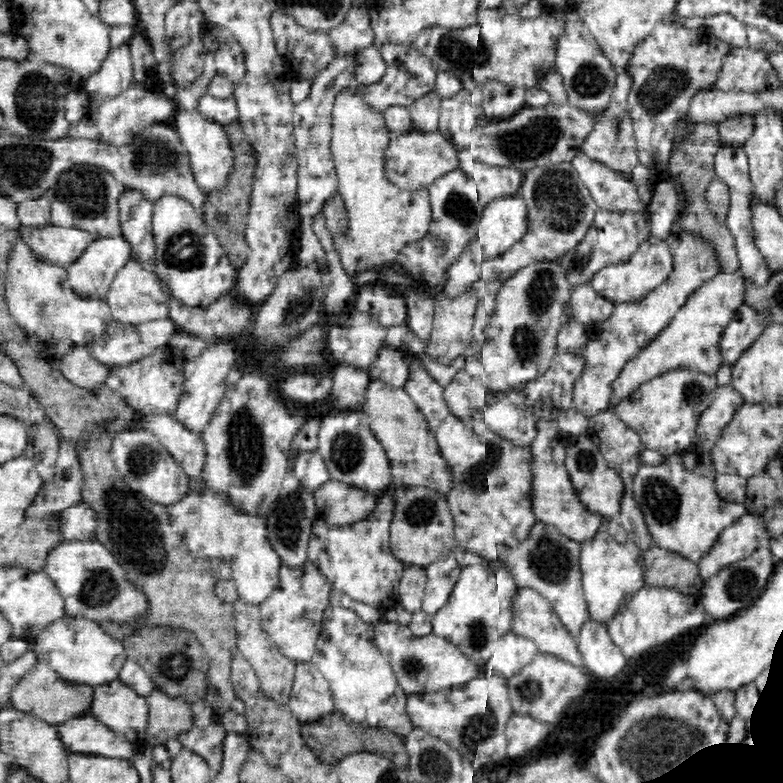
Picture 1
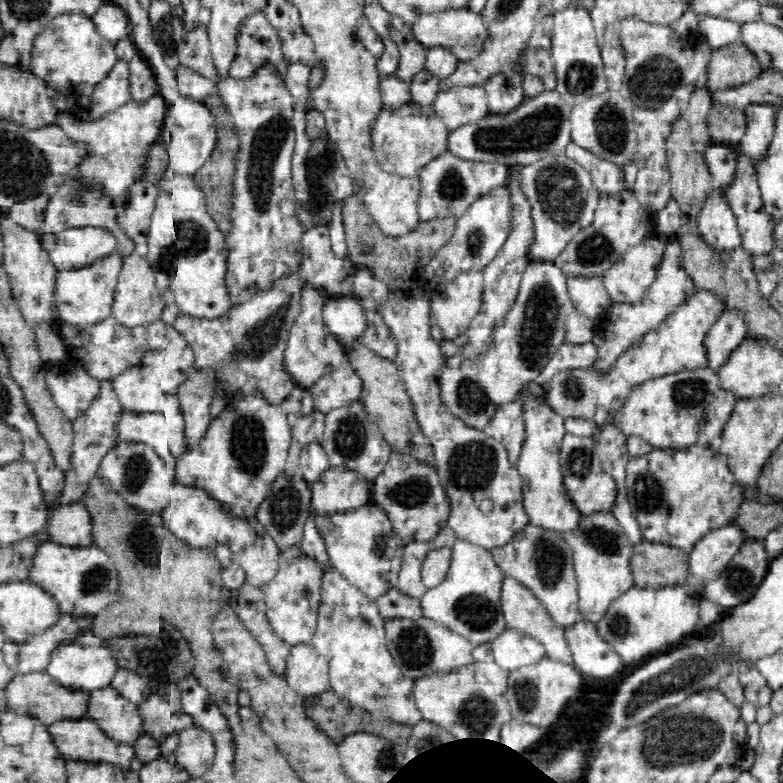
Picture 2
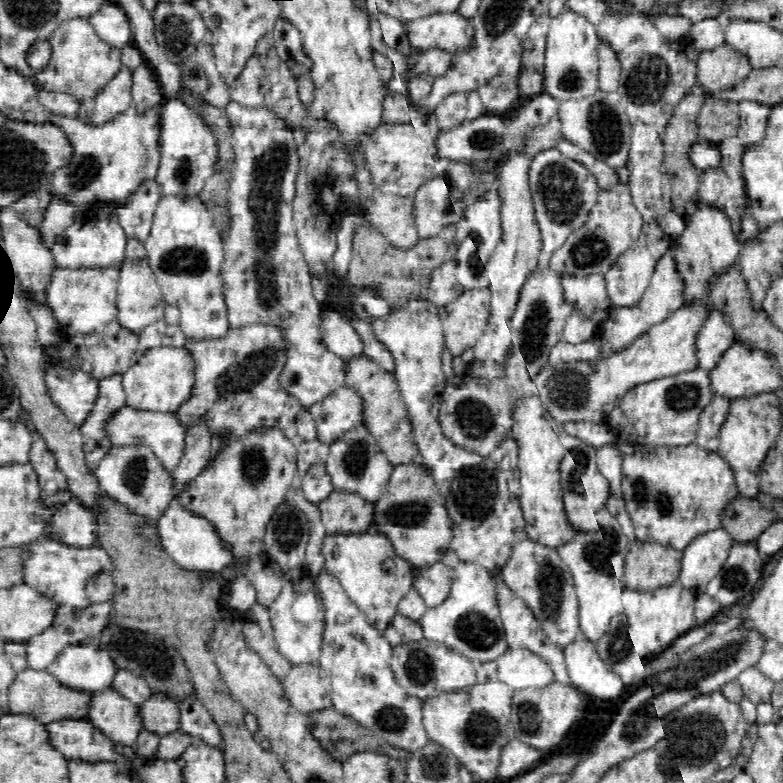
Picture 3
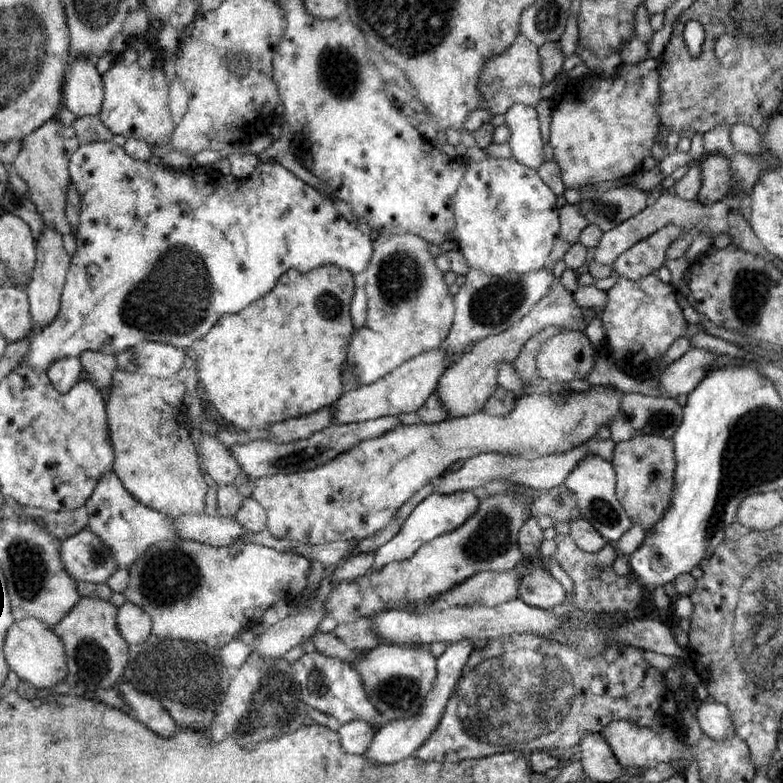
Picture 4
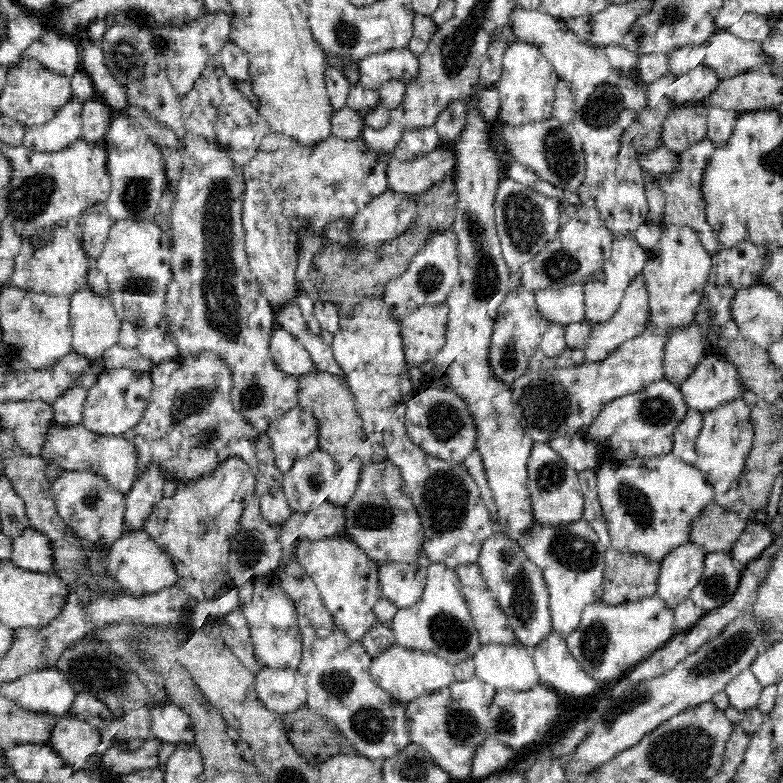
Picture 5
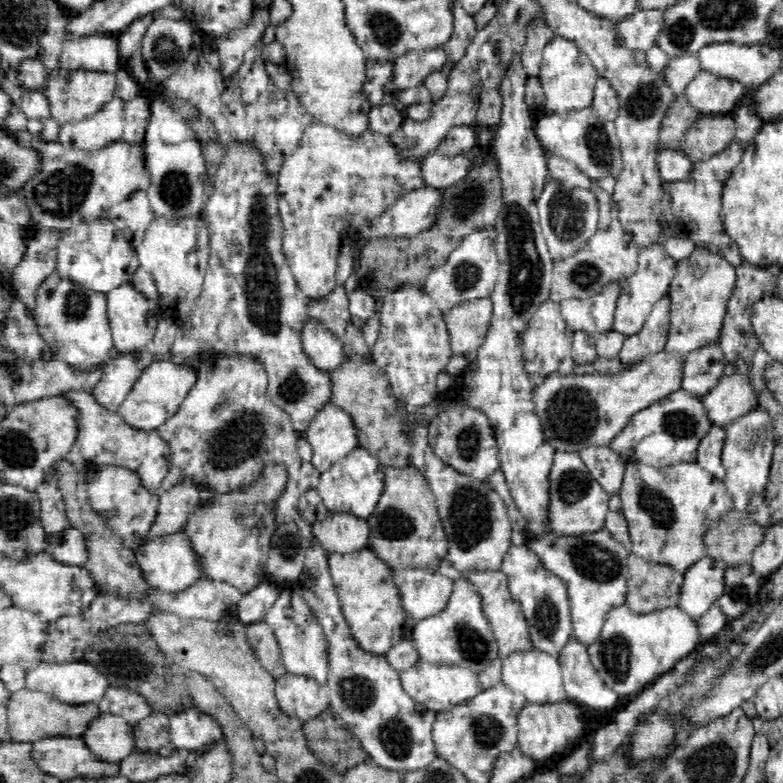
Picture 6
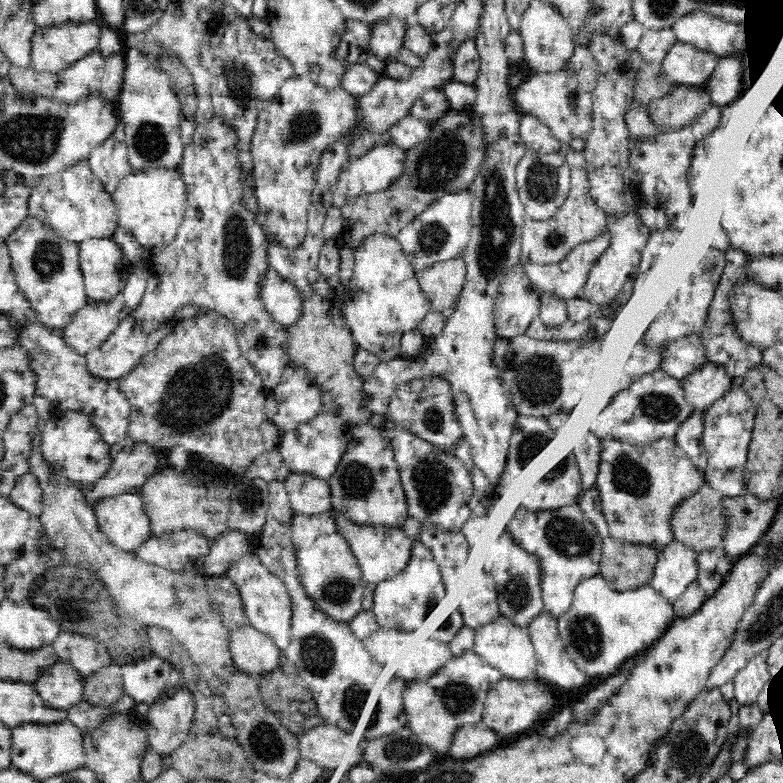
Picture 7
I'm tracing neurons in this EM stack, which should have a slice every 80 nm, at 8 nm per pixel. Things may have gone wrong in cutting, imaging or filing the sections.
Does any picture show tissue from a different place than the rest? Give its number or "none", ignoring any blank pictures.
4

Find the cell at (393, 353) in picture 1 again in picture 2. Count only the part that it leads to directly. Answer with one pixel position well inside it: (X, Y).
(380, 340)

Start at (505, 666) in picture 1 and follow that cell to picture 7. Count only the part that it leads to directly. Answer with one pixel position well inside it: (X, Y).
(507, 645)

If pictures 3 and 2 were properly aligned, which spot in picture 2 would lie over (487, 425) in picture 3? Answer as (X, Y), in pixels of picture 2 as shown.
(484, 406)

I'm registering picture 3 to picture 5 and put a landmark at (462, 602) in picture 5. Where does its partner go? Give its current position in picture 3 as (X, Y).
(487, 603)

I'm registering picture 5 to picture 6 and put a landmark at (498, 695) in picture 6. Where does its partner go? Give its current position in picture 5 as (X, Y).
(473, 685)

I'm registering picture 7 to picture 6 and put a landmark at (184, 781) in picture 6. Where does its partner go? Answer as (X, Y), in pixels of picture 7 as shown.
(138, 732)

